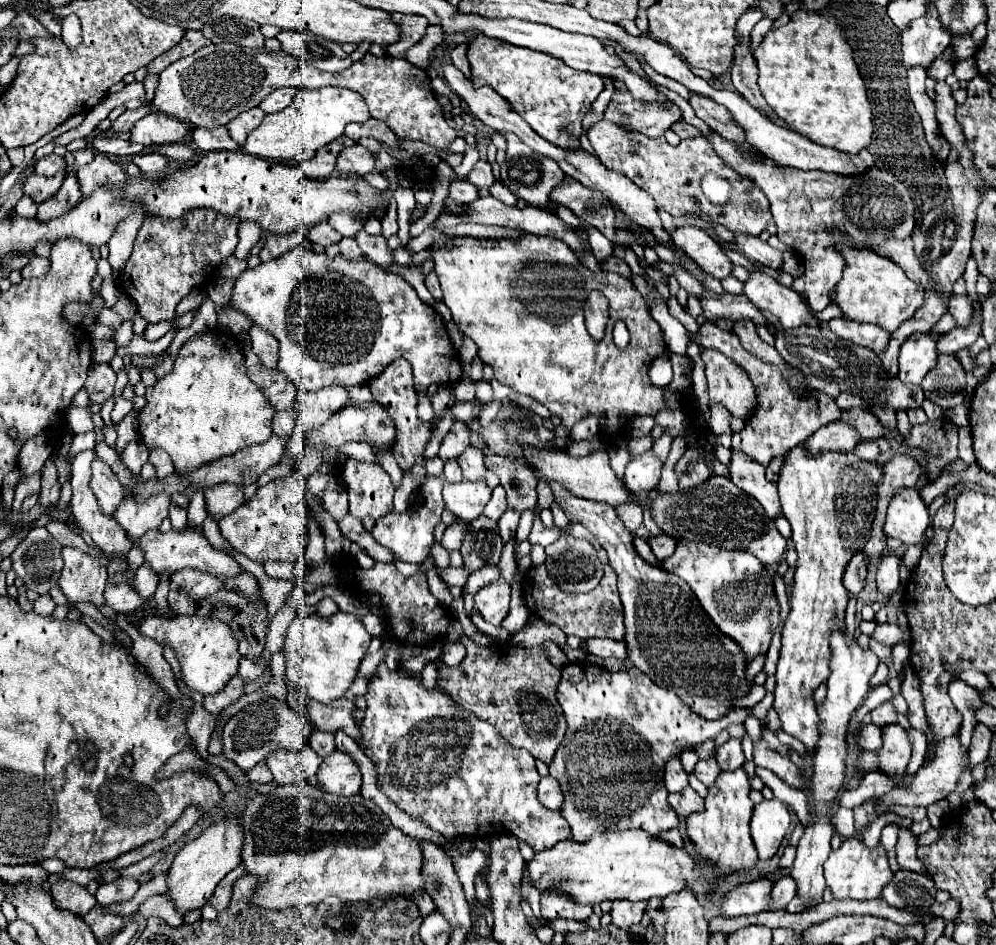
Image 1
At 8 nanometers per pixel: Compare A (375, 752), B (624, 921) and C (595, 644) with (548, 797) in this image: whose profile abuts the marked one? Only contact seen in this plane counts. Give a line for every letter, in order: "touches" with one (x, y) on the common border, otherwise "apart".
A: touches (541, 801)
B: apart
C: apart

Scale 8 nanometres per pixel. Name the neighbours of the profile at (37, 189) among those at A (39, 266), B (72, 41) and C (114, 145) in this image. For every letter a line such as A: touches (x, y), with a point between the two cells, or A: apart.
A: apart
B: apart
C: apart

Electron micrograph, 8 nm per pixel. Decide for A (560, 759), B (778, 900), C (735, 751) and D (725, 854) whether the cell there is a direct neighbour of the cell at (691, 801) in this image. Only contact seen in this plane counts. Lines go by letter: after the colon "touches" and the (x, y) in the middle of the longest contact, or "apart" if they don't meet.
A: touches (671, 806)
B: apart
C: apart
D: touches (699, 811)

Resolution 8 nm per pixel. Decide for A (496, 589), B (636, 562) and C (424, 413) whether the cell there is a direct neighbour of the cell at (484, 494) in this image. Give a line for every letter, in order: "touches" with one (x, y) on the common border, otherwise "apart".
A: apart
B: apart
C: apart

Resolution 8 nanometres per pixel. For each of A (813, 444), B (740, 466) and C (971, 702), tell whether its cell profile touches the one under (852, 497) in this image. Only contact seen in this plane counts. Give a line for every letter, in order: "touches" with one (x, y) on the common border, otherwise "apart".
A: touches (823, 452)
B: touches (778, 496)
C: apart

